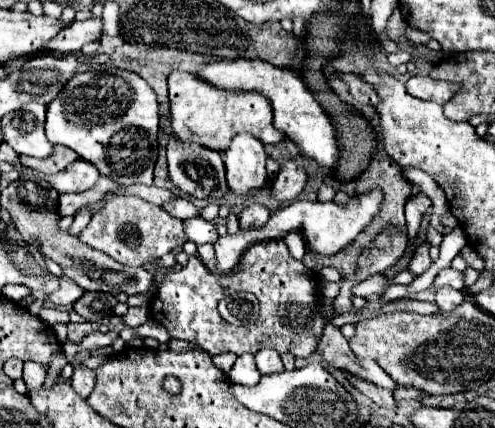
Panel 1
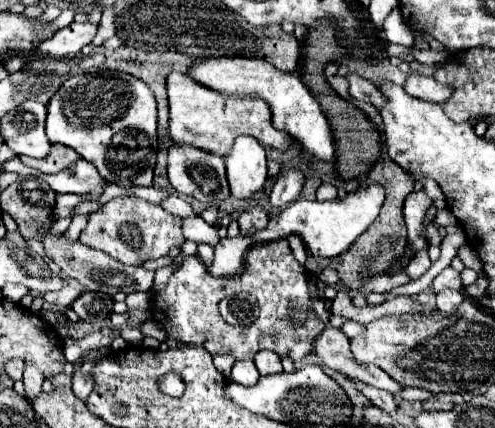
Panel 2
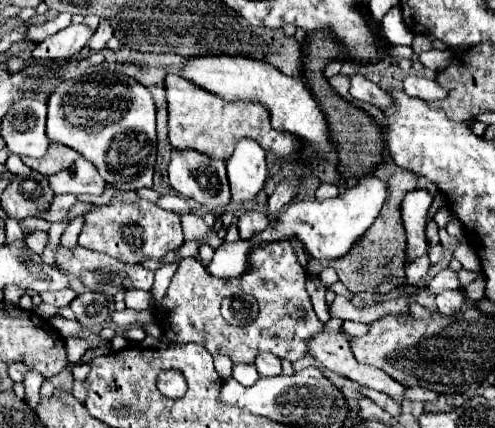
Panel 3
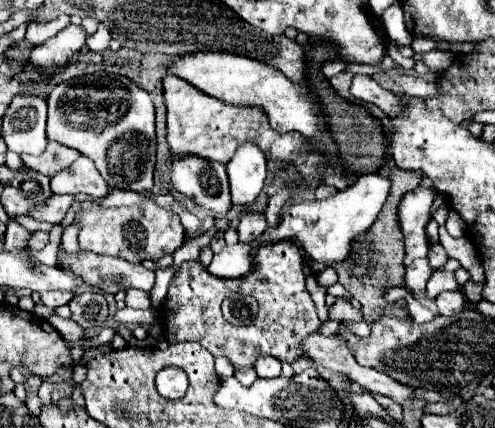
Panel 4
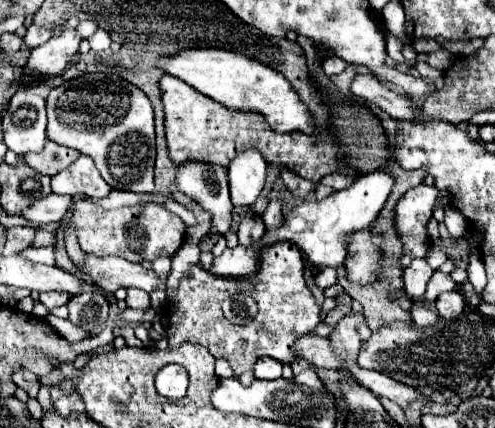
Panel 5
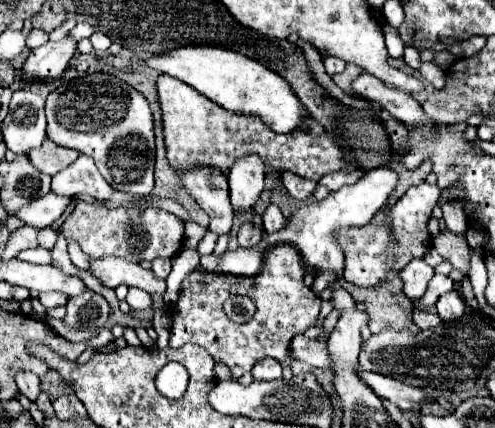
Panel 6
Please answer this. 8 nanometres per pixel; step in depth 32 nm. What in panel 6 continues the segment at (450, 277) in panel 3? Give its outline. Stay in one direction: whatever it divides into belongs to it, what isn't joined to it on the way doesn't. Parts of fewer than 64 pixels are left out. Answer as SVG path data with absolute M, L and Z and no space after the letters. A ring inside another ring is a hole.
M434 274L432 280L430 280L430 284L428 284L426 294L422 296L422 300L416 302L416 306L418 306L418 308L432 308L432 306L436 304L438 296L442 296L442 294L446 294L446 292L450 292L450 290L454 290L454 282L450 280L450 276Z

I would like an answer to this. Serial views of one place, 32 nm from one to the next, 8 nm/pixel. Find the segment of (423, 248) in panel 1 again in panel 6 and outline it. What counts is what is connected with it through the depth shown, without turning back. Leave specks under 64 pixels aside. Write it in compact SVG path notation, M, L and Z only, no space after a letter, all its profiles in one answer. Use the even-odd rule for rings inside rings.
M416 258L412 260L402 272L400 272L400 278L404 282L404 294L414 302L414 300L420 300L426 292L426 286L430 282L430 278L434 276L434 268L428 266L424 262L424 258Z

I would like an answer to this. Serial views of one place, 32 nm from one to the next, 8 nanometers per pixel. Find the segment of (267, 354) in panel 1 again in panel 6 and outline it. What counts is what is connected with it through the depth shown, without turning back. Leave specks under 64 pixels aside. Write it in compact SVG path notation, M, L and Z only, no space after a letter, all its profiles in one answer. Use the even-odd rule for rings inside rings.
M262 358L252 368L254 380L278 380L282 378L282 364L272 358Z

